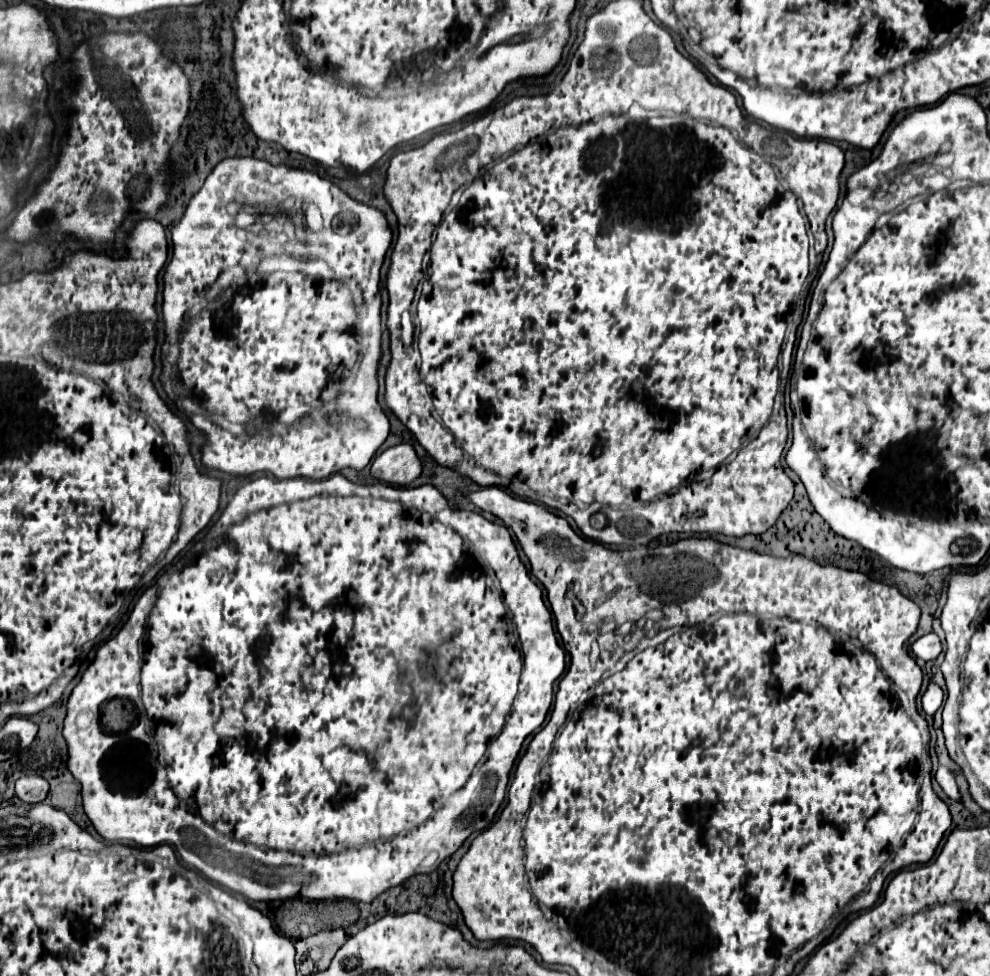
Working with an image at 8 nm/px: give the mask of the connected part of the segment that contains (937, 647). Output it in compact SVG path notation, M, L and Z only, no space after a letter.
M930 632L912 644L912 652L922 660L936 660L938 654L942 652L940 638L934 632Z

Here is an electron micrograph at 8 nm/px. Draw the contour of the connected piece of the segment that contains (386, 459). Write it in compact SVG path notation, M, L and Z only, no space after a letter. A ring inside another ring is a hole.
M398 444L376 456L370 474L394 486L408 486L422 474L422 464L410 444Z

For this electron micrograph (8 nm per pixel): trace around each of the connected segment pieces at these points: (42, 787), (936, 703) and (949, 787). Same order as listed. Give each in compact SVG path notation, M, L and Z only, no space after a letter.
M22 776L16 782L16 796L24 804L38 804L44 802L48 796L48 782L40 776Z
M930 682L928 688L926 688L926 692L922 694L922 710L932 716L942 706L942 696L944 694L942 694L940 686L934 684L934 682Z
M940 766L938 772L936 772L936 780L940 784L940 788L944 790L944 794L952 800L960 800L960 792L958 792L958 786L956 786L956 780L954 780L954 774L946 768L946 766Z

